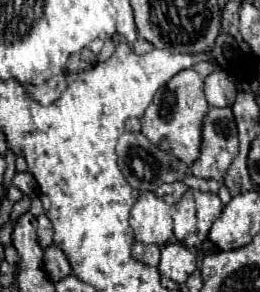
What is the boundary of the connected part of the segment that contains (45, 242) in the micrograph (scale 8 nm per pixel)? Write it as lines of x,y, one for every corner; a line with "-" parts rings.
45,215
37,217
37,243
41,249
47,249
53,243
53,227

